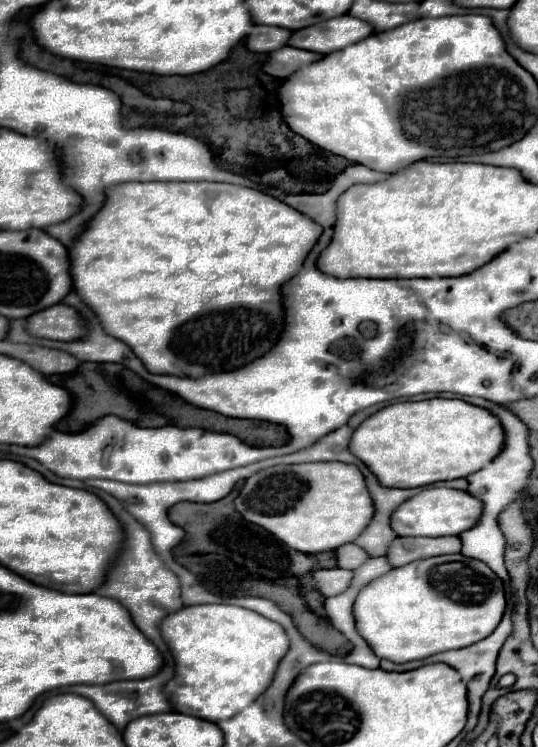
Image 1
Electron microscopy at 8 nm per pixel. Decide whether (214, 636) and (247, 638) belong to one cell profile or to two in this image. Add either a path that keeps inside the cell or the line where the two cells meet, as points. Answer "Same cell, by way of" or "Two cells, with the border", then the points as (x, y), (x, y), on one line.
Same cell, by way of (243, 634)

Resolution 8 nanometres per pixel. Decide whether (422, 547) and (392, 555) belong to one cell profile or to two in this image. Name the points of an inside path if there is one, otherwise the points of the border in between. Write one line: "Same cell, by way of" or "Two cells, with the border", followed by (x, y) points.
Same cell, by way of (407, 557)

